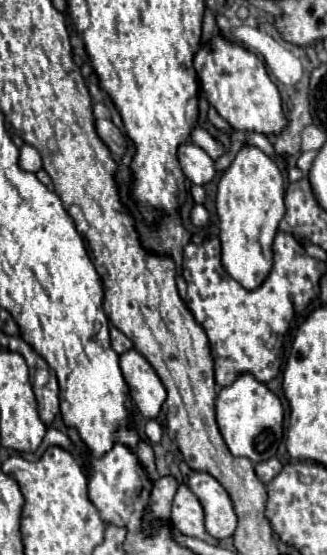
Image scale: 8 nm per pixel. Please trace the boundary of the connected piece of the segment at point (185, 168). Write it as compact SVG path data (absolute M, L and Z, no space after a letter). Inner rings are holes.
M182 143L178 147L178 163L182 173L196 185L206 185L214 179L216 169L214 169L214 161L208 157L208 153L204 149L200 149L194 143Z

